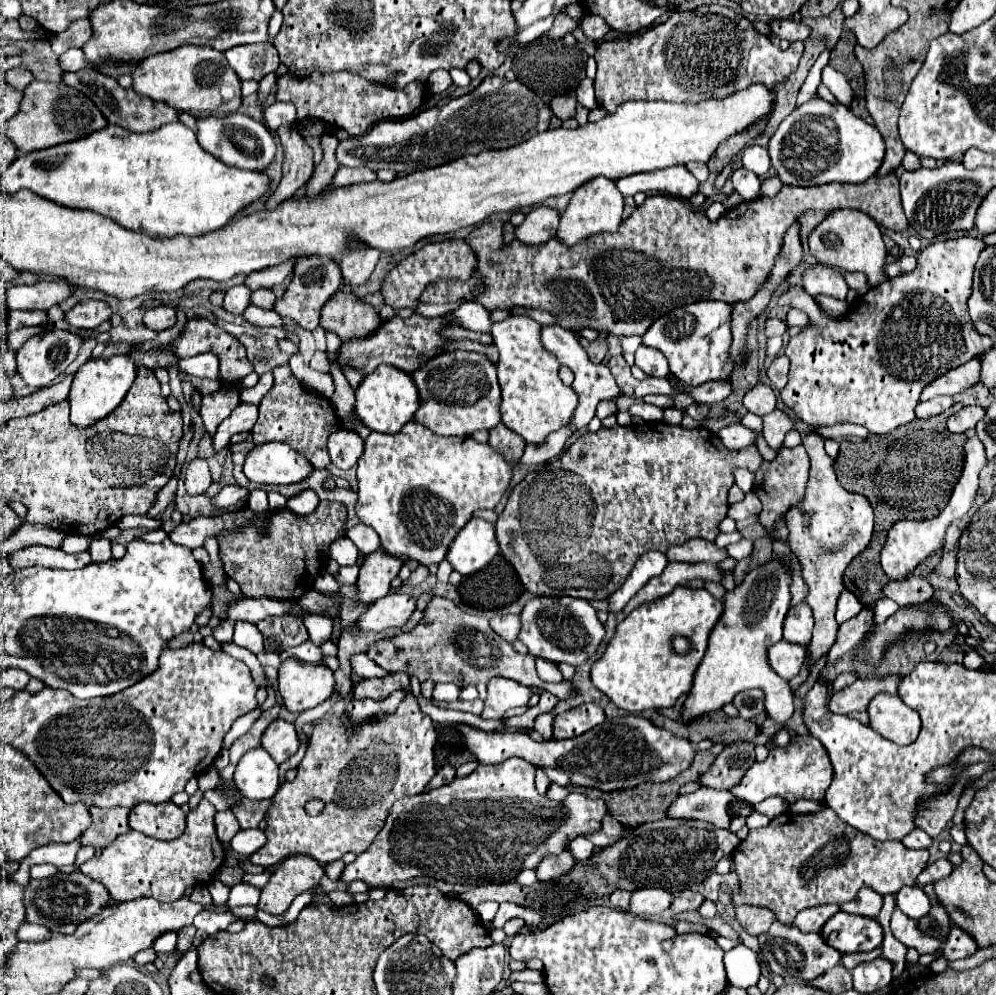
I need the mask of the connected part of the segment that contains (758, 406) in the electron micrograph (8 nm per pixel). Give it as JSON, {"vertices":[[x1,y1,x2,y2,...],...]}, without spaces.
{"vertices":[[756,384,750,392,744,396,744,406,748,412,754,412,758,416,766,416,776,408,776,394,766,384]]}

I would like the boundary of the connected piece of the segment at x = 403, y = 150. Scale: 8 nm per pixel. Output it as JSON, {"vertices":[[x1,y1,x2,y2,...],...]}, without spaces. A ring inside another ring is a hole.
{"vertices":[[488,76,476,90,450,100,442,108,430,108,406,120,382,120,364,136,338,142,336,160,344,166,368,166,374,172,386,168,396,174,410,174,482,150,522,144,534,134,548,130,550,118,550,108,522,82]]}

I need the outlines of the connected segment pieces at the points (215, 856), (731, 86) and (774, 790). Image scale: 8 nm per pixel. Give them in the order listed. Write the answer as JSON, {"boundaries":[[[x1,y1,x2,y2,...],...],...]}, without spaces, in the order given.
{"boundaries":[[[202,798,196,810,186,816,186,830,180,838,162,842,140,832,126,832,100,850,100,856,86,860,80,870,92,880,100,880,116,902,136,898,154,898,160,902,174,902,184,896,184,890,198,884,208,884,222,862,222,844,216,836,214,806]],[[700,6,694,12,676,12,666,22,640,32,636,36,624,36,620,40,602,42,594,54,598,64,596,74,596,102,608,112,614,112,618,104,624,100,676,100,676,102,696,102,708,98,724,98,748,84,760,82,774,88,776,82,788,78,790,72,796,70,804,52,802,42,792,42,788,50,780,50,780,46,768,36,760,34,748,16,720,6]],[[798,735,791,739,790,746,786,748,772,748,764,762,754,762,730,792,746,804,758,804,770,796,780,796,790,804,800,798,822,802,830,782,832,766,822,742,813,736]]]}

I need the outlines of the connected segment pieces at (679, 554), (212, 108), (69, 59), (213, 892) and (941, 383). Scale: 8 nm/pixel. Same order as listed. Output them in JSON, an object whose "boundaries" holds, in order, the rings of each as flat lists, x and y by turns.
{"boundaries":[[[694,538,686,544,672,546,666,556,670,562,722,562,728,558,728,552,724,548,718,548,714,542]],[[176,48,142,60,132,70,132,90,140,96,148,96,158,102,166,102,176,110,196,114,228,114,236,112,242,104,240,80,228,66,222,52,214,48]],[[74,48,74,50,68,50,60,56,60,66,62,70,66,72,76,72,76,70,84,70,88,64,84,64,84,54,80,48]],[[212,880,208,884,208,890,210,890,210,896,212,896,212,902,214,904,220,904,224,906,228,902,228,894,230,894,230,886,222,884,220,880]],[[976,356,968,364,962,364,960,368,954,368,952,372,946,372,944,376,940,376,940,380,934,380,932,384,928,384,924,388,924,392,920,394,920,400,930,400,930,398,942,396,942,394,954,396,954,394,970,388,978,380,980,380,980,360]]]}

